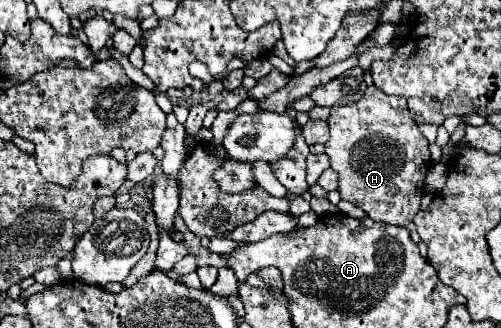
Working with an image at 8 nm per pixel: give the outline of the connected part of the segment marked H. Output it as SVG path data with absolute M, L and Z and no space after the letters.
M369 86L359 102L345 106L331 106L329 116L331 138L325 142L325 154L331 160L331 168L339 174L339 194L343 200L359 206L371 220L383 224L397 224L413 230L413 216L419 212L419 200L423 196L423 182L427 166L431 166L427 138L419 132L417 122L407 110L407 100L401 96L387 96L379 88Z

